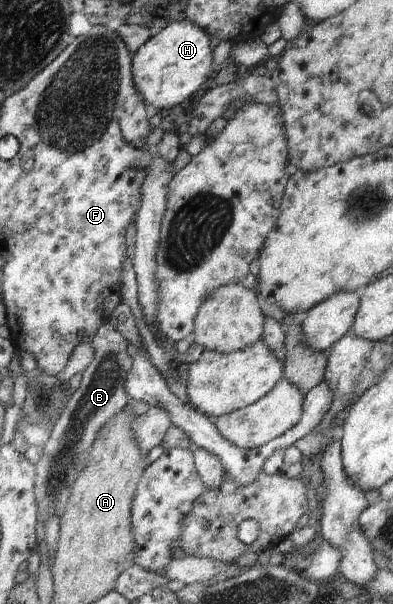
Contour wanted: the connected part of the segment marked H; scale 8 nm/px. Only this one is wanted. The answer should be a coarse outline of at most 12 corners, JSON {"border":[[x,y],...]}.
{"border":[[175,21],[132,56],[135,89],[163,113],[211,74],[210,36]]}

